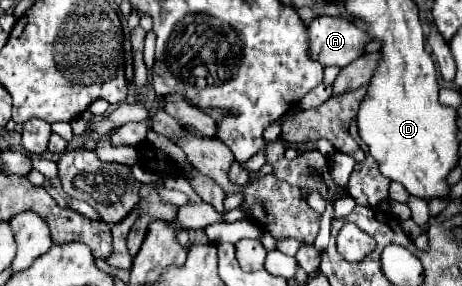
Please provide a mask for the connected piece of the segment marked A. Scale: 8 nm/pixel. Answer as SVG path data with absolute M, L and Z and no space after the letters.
M317 17L309 23L311 57L325 65L345 67L353 63L363 55L369 41L369 33L343 17Z

